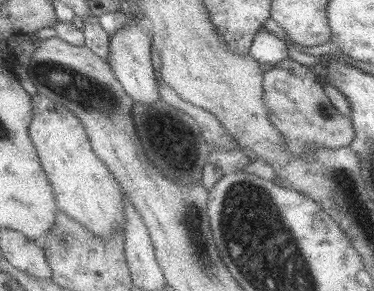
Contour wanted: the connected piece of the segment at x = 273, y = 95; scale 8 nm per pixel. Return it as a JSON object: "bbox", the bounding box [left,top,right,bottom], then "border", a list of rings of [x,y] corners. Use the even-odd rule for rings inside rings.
{"bbox":[263,58,354,159],"border":[[[291,58],[281,60],[266,71],[263,76],[263,104],[268,108],[268,117],[270,123],[282,133],[284,143],[288,145],[286,151],[290,155],[298,159],[306,159],[310,157],[310,152],[318,151],[318,149],[336,150],[341,147],[348,147],[354,141],[354,127],[352,127],[352,119],[346,117],[338,111],[322,85],[317,81],[315,72],[311,67],[302,65]]]}

